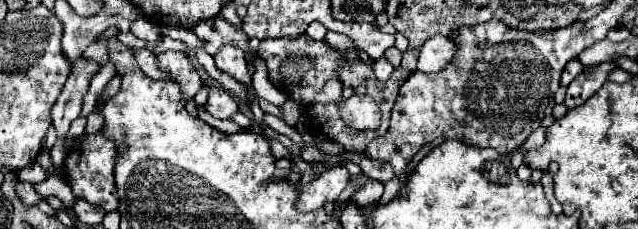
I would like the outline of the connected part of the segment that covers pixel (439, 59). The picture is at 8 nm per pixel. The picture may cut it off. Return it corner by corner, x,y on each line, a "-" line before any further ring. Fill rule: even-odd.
435,35
435,37
427,39
427,43
421,47
417,71
435,73
437,69
443,69
443,65
447,61
451,61
453,55
455,55
455,45
451,45
449,37

